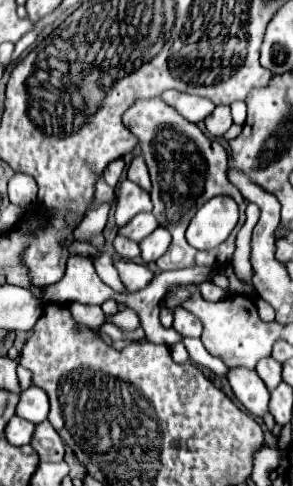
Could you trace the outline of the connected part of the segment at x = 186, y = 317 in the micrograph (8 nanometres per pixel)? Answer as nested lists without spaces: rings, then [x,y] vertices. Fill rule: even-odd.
[[[180,307],[174,311],[174,329],[182,337],[200,337],[202,335],[202,323],[198,321],[198,317],[194,317],[190,311],[180,309]]]

